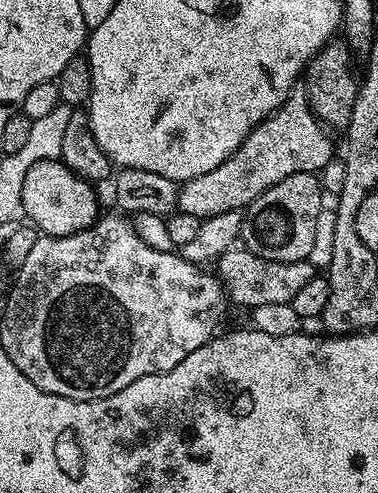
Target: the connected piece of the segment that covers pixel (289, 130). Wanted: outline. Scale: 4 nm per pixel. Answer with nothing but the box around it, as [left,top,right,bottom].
[177,91,336,218]

